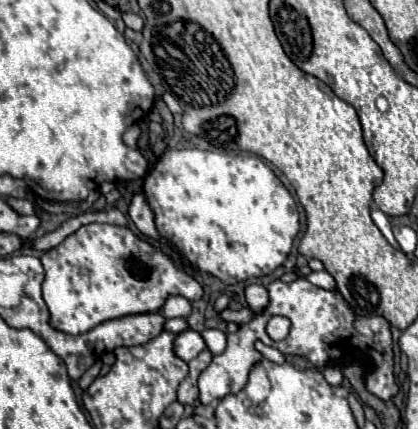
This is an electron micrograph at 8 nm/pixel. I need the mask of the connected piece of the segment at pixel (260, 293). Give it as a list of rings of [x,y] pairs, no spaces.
[[[255,283],[245,287],[245,299],[247,299],[247,303],[249,303],[253,313],[261,313],[269,303],[267,289],[263,285],[255,285]]]

